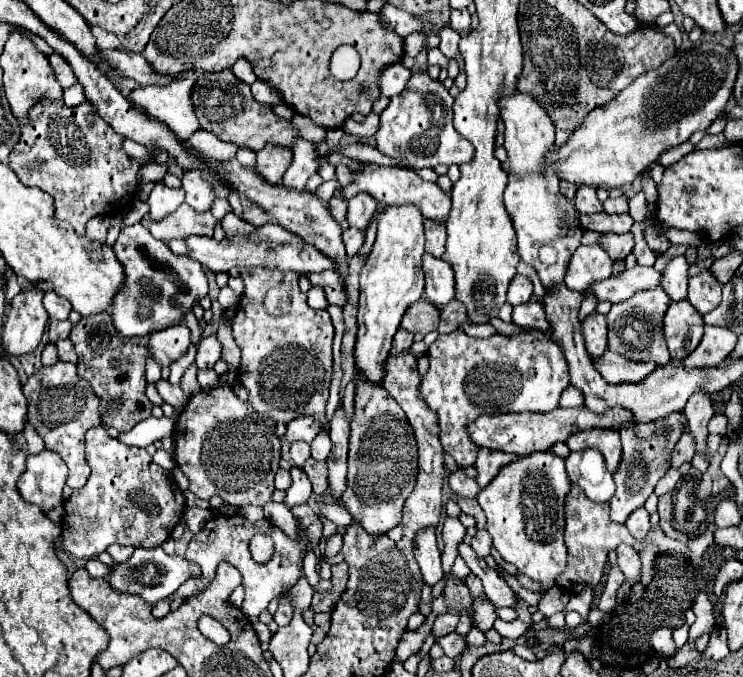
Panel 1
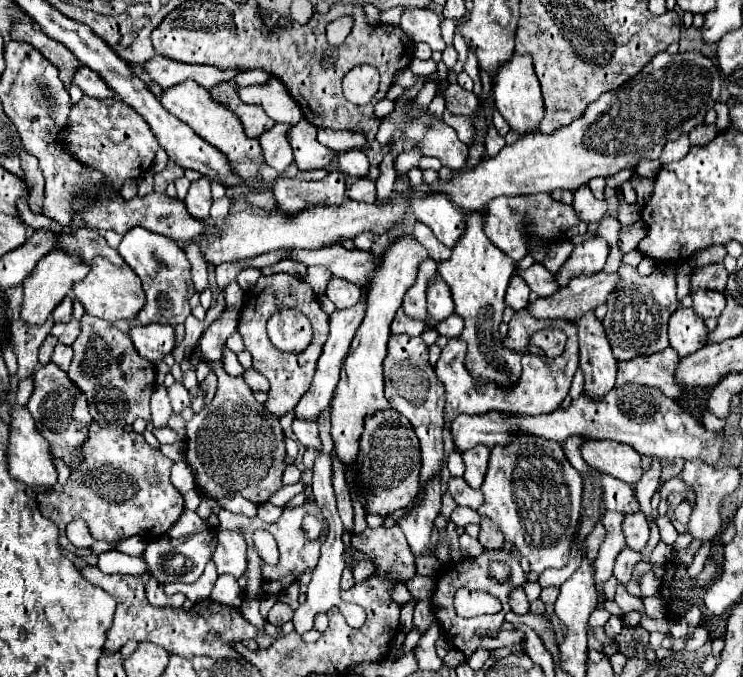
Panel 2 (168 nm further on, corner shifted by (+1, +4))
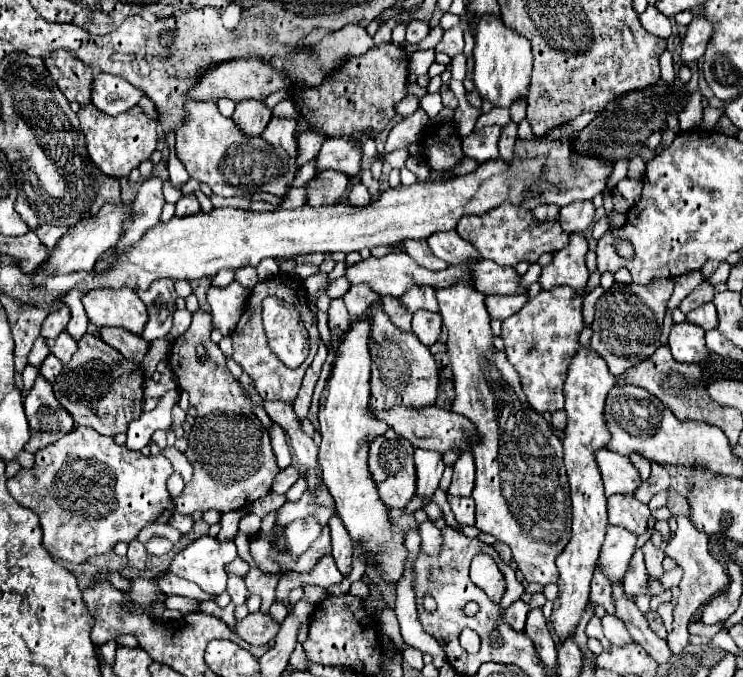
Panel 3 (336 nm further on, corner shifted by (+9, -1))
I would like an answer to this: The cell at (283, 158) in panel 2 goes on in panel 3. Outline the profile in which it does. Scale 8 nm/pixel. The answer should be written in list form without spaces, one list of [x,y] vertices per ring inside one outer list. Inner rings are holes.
[[[274,116],[270,120],[270,124],[264,130],[264,140],[270,142],[276,148],[284,148],[288,154],[296,152],[296,140],[294,140],[294,128],[296,128],[296,120],[292,118],[278,118]]]

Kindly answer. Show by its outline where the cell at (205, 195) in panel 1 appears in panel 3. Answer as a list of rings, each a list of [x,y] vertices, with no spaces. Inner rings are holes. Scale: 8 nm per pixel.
[[[188,194],[188,196],[182,196],[178,202],[176,202],[176,216],[192,216],[200,212],[200,204],[196,200],[194,194]]]

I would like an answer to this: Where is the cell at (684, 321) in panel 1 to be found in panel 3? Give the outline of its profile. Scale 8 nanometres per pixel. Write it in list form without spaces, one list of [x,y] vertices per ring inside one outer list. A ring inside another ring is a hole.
[[[690,322],[672,326],[668,346],[672,356],[684,364],[704,364],[704,358],[710,354],[704,342],[704,330]]]

